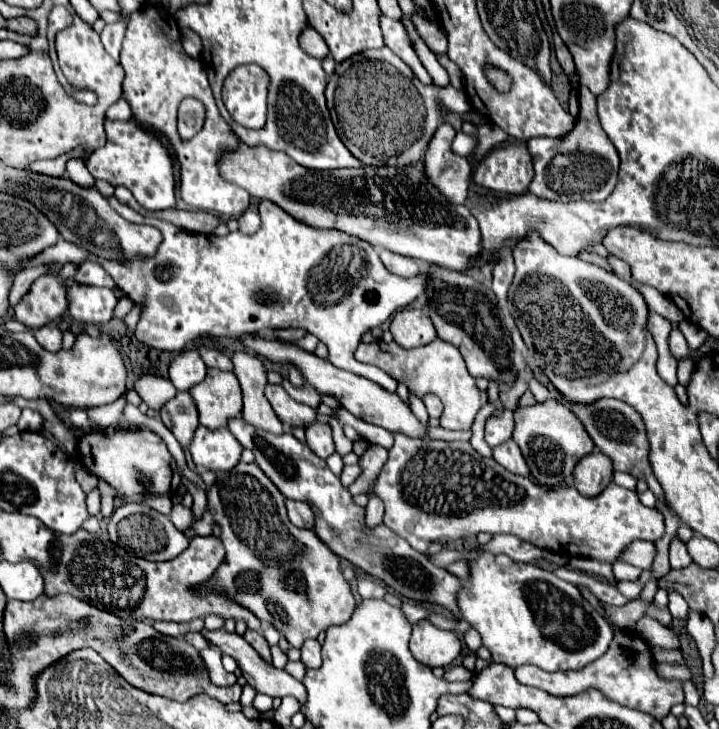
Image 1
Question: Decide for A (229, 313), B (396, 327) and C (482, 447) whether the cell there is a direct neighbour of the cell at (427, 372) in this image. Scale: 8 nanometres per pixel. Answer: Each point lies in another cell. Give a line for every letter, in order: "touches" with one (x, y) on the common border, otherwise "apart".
A: touches (372, 365)
B: touches (416, 346)
C: touches (477, 413)

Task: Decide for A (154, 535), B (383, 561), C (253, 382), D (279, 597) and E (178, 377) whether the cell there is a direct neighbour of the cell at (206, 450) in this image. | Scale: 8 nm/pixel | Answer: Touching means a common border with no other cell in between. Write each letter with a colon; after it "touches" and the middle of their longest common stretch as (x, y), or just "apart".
A: apart
B: touches (235, 437)
C: apart
D: touches (231, 469)
E: apart

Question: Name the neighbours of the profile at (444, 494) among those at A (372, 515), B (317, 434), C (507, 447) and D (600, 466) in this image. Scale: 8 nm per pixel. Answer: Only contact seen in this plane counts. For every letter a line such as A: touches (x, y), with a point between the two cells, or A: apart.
A: touches (383, 505)
B: apart
C: touches (508, 470)
D: touches (590, 496)

